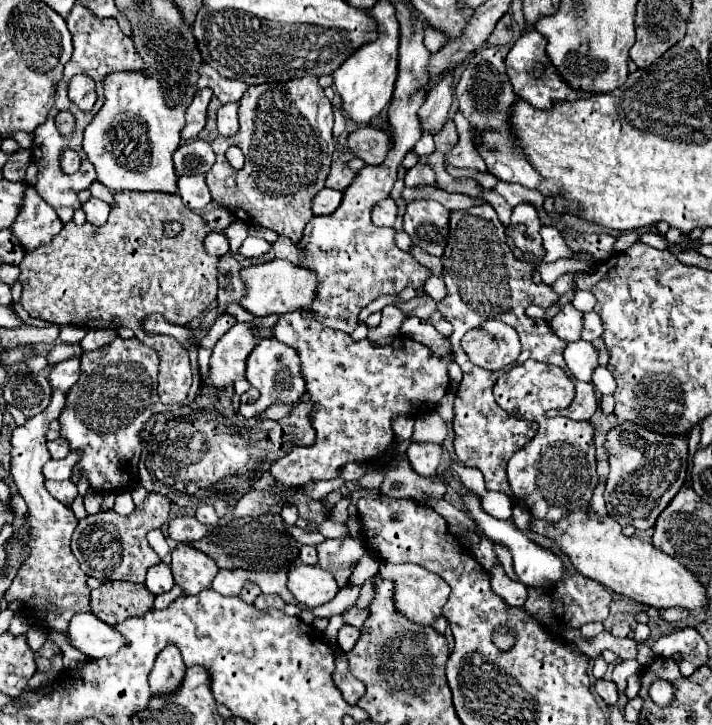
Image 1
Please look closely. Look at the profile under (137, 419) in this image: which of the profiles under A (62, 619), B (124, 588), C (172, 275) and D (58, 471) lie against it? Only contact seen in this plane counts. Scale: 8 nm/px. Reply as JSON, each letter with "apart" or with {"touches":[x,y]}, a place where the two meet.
{"A":{"touches":[64,406]},"B":"apart","C":{"touches":[157,368]},"D":{"touches":[75,461]}}

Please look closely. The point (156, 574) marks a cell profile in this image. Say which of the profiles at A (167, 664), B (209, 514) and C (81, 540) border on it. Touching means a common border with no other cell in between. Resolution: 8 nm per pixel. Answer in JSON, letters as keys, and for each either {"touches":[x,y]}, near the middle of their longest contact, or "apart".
{"A":"apart","B":"apart","C":{"touches":[148,569]}}

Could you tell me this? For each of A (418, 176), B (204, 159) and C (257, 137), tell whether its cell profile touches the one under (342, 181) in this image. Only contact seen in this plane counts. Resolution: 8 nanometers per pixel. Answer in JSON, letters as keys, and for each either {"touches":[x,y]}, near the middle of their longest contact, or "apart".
{"A":"apart","B":"apart","C":{"touches":[328,173]}}

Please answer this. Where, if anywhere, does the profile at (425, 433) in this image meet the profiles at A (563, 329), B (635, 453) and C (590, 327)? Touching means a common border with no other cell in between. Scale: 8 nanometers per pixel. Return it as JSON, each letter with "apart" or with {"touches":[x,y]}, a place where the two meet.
{"A":"apart","B":"apart","C":"apart"}

